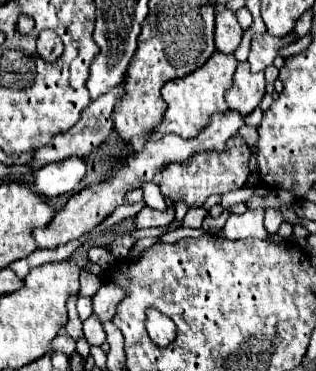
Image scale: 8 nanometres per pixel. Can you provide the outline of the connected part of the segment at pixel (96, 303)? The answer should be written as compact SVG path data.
M113 283L101 285L101 289L91 297L91 301L93 301L93 315L101 323L111 321L113 315L115 315L115 307L123 299L123 295L125 295L125 291L119 285L113 285Z

